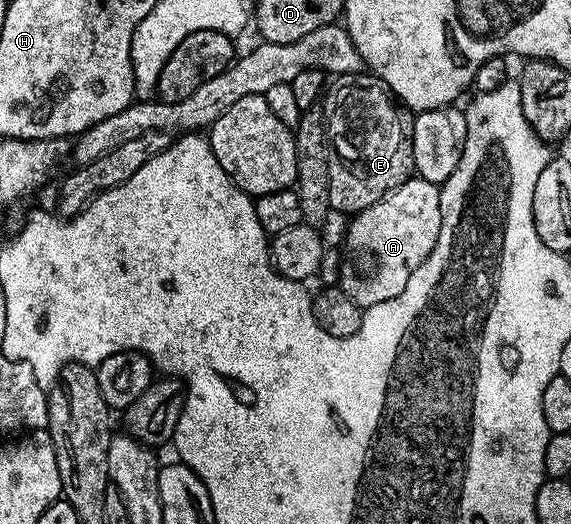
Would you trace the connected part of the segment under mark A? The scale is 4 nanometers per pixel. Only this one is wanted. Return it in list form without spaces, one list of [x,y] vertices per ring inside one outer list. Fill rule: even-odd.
[[[411,176],[403,186],[386,195],[385,199],[368,208],[364,208],[359,214],[349,219],[350,231],[346,234],[346,255],[342,258],[342,271],[338,278],[340,288],[363,308],[375,306],[386,300],[392,300],[404,292],[408,284],[408,276],[424,264],[424,260],[436,248],[440,228],[442,227],[442,209],[440,208],[440,186],[437,182],[429,182],[417,176]]]

